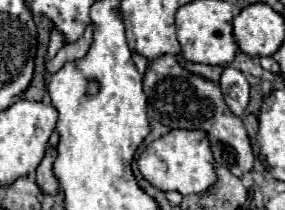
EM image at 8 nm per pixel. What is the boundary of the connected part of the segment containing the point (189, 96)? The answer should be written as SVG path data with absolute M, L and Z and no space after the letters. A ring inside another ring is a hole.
M164 54L150 62L144 74L144 94L148 96L148 116L162 122L168 128L200 128L208 134L210 146L214 152L214 160L220 166L232 168L230 172L242 178L254 166L254 152L246 128L240 118L236 118L226 102L222 100L222 92L216 84L202 76L194 76L186 72L172 54Z

